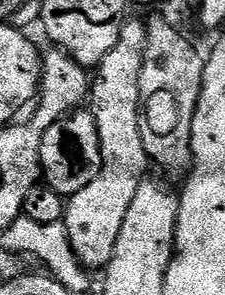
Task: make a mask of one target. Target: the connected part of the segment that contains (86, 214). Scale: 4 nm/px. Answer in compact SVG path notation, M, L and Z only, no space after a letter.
M130 18L119 33L119 41L115 41L115 49L97 64L91 79L91 110L99 129L101 168L87 189L79 189L79 193L68 196L63 220L71 249L87 269L108 267L115 253L115 241L119 241L119 229L123 229L123 217L127 217L127 209L131 209L135 195L146 182L145 170L151 167L147 149L143 149L139 89L146 41L146 24Z

